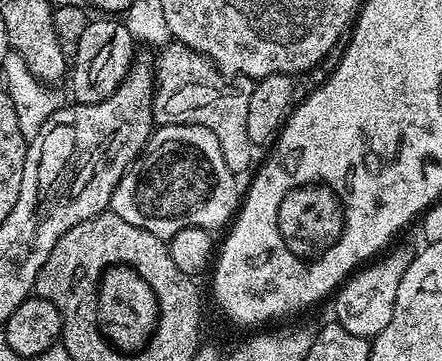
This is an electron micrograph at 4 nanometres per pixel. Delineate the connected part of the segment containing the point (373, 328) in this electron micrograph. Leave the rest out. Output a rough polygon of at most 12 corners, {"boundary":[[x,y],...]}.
{"boundary":[[397,246],[333,295],[334,321],[371,340],[393,316],[413,250]]}

